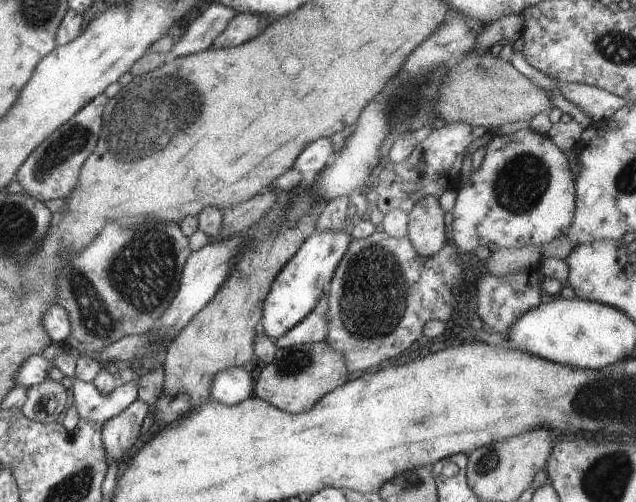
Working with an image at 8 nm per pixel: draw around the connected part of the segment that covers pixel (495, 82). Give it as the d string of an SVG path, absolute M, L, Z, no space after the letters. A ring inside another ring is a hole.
M489 50L471 52L461 62L447 68L443 74L441 96L433 106L439 118L446 123L467 122L487 130L518 120L531 120L535 114L551 108L547 92L533 86L533 82L517 72L511 63L501 60Z

